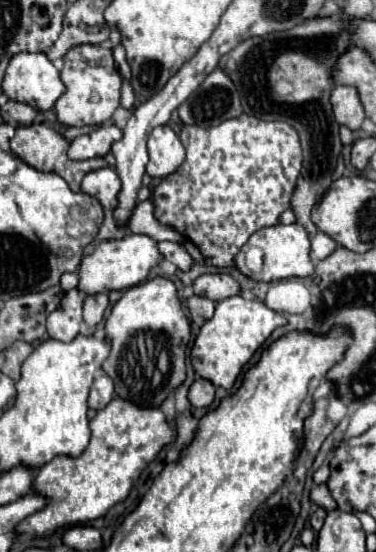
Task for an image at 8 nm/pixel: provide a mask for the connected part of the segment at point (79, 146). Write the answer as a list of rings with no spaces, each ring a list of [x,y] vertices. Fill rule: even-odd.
[[[105,124],[93,130],[91,134],[79,136],[69,144],[69,158],[71,160],[89,160],[97,156],[105,156],[113,142],[121,138],[121,130],[115,124]]]

